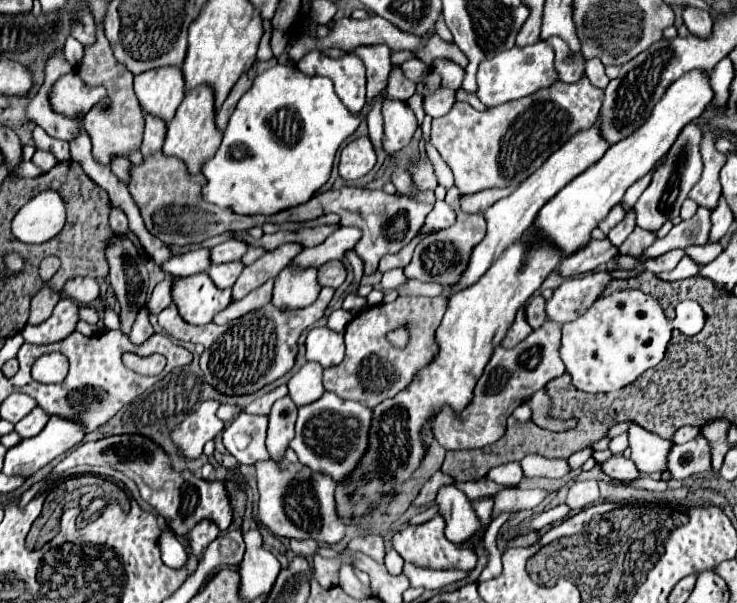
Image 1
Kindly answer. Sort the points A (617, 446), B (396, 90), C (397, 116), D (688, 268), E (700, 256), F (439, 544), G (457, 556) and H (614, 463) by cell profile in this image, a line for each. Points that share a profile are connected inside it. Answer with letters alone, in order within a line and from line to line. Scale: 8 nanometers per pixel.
A
B
C
D
E
F G
H

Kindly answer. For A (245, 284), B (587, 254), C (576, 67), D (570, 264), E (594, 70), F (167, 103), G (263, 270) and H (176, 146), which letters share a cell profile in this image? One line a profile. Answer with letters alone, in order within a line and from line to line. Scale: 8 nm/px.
A G
B D
C
E
F
H

